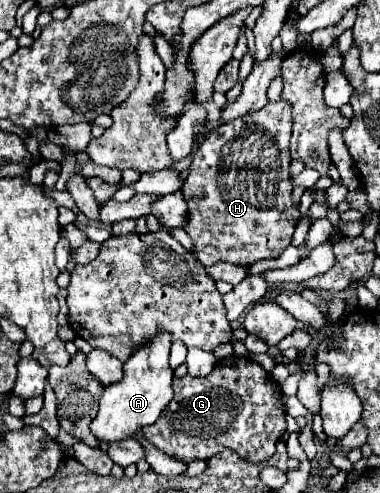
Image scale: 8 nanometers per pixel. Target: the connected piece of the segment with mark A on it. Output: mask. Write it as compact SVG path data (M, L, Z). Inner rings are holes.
M158 330L158 334L150 342L134 348L136 352L124 364L122 380L104 388L100 396L98 414L90 424L90 430L100 440L100 446L106 446L106 442L126 440L134 432L138 432L138 428L154 424L164 412L164 408L170 404L174 396L172 392L174 370L168 364L170 342L172 342L170 334L166 330Z

